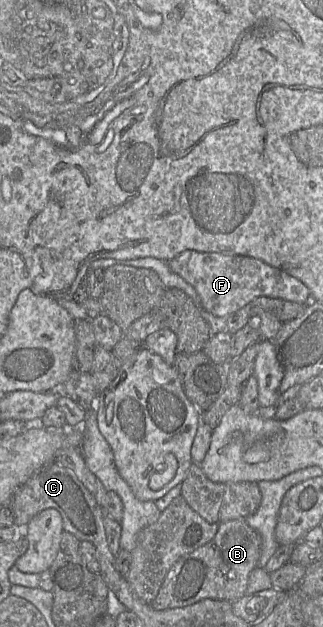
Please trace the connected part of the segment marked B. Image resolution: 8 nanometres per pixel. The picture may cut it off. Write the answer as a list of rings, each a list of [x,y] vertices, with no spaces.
[[[245,519],[219,522],[210,542],[174,563],[151,606],[162,611],[190,606],[204,599],[235,602],[246,595],[249,576],[258,565],[261,544],[260,534]]]

